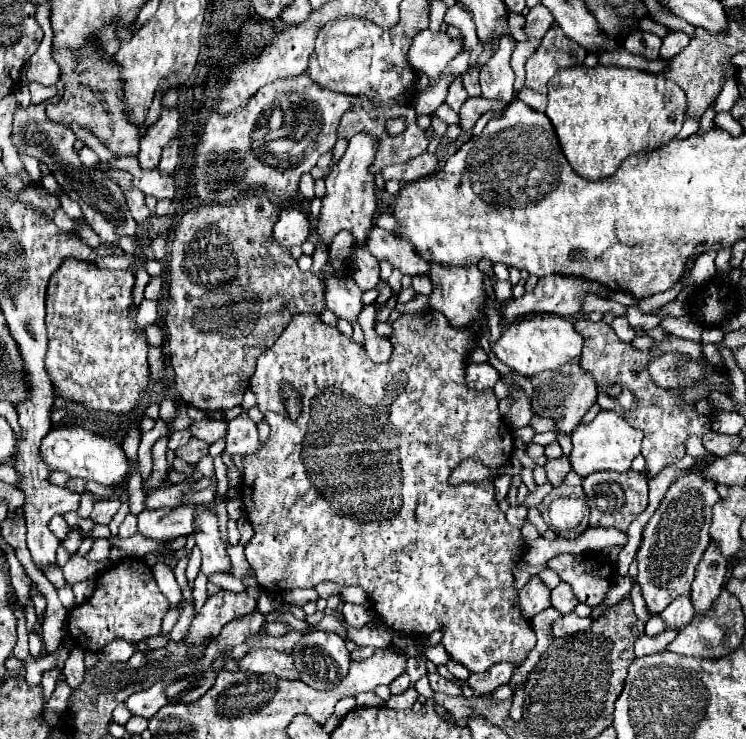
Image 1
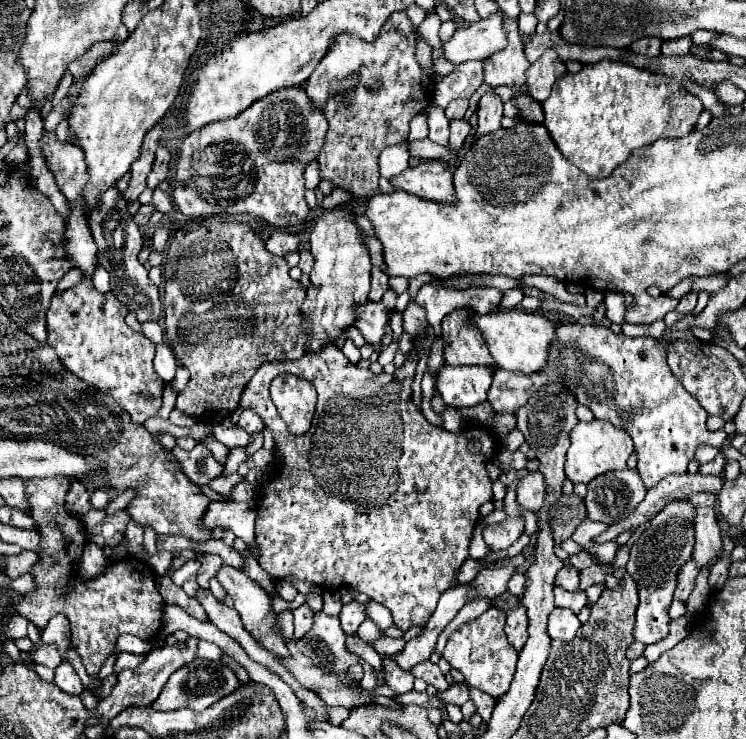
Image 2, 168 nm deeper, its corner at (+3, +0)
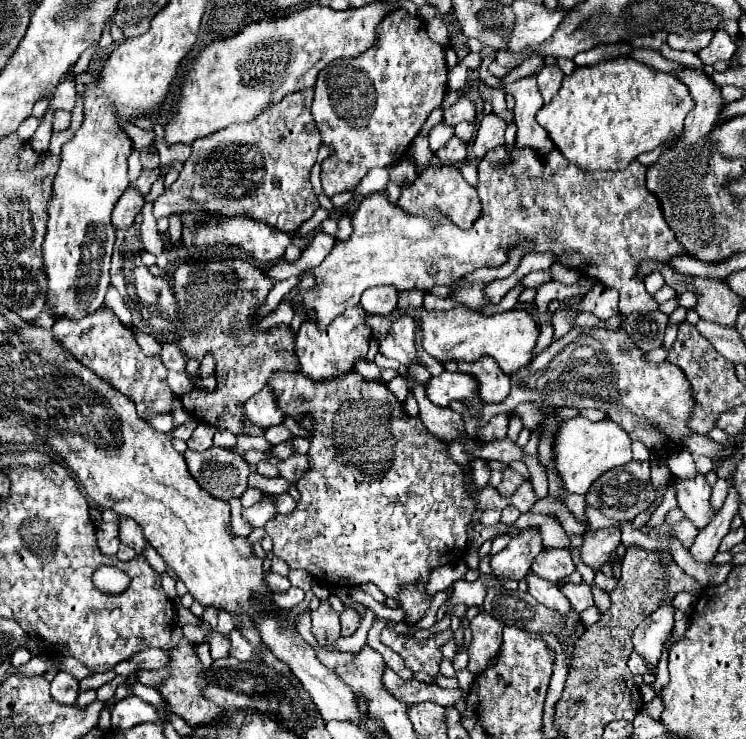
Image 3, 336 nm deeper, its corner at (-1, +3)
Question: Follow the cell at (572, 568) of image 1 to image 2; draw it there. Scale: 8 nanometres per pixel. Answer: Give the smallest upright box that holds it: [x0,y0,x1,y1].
[555,564,579,590]

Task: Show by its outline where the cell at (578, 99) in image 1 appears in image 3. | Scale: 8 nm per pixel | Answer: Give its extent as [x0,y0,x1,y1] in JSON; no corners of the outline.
[537,59,695,171]

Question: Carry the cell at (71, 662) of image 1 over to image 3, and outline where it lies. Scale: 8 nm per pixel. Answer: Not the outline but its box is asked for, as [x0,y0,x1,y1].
[51,671,79,705]

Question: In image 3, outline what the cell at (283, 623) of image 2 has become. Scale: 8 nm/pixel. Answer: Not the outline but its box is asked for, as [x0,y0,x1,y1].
[313,648,355,669]

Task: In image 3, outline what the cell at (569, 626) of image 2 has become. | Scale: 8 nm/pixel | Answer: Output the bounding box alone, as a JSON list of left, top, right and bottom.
[527,573,571,615]

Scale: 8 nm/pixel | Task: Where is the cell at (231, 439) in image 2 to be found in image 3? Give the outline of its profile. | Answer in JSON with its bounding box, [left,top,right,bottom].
[265,425,293,445]

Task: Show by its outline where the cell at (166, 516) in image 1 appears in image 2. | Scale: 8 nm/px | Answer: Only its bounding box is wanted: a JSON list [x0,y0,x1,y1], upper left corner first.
[205,502,259,560]

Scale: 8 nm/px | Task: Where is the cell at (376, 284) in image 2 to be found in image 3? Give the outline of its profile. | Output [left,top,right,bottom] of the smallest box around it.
[361,287,399,315]

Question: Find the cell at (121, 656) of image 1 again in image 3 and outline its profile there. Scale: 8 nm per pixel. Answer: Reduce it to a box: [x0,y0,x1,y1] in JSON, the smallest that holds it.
[81,669,115,691]

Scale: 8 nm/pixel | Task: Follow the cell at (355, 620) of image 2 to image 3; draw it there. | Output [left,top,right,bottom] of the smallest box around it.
[341,607,361,637]

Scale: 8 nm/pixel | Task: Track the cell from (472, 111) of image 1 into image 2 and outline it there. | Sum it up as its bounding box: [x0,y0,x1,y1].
[449,120,471,150]

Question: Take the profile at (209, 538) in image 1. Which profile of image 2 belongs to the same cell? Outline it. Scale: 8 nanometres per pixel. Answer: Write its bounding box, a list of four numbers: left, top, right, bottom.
[217,564,291,660]

